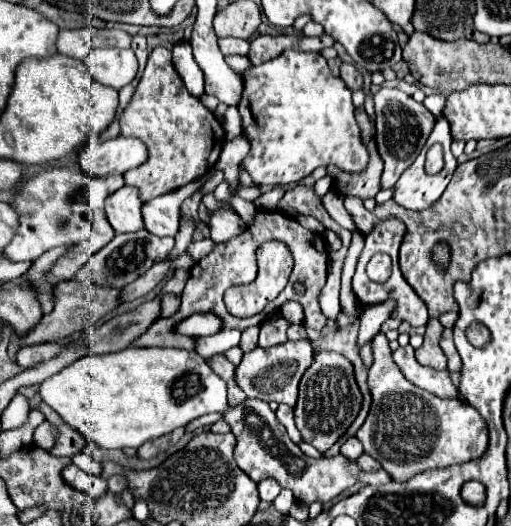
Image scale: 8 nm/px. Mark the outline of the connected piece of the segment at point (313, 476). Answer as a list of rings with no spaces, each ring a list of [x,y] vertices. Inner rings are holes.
[[[246,399],[246,403],[242,403],[238,407],[230,407],[224,413],[224,419],[232,427],[232,433],[236,435],[236,441],[238,441],[236,451],[234,451],[234,459],[238,463],[238,467],[244,473],[248,473],[248,477],[256,483],[264,477],[274,477],[282,487],[292,489],[296,501],[302,501],[308,505],[314,501],[328,503],[356,483],[378,486],[391,481],[384,469],[380,469],[376,473],[364,473],[358,469],[356,461],[342,457],[342,453],[338,453],[334,457],[320,457],[320,459],[312,459],[312,457],[304,455],[298,449],[298,445],[294,441],[290,441],[284,425],[276,419],[274,411],[264,401]]]

